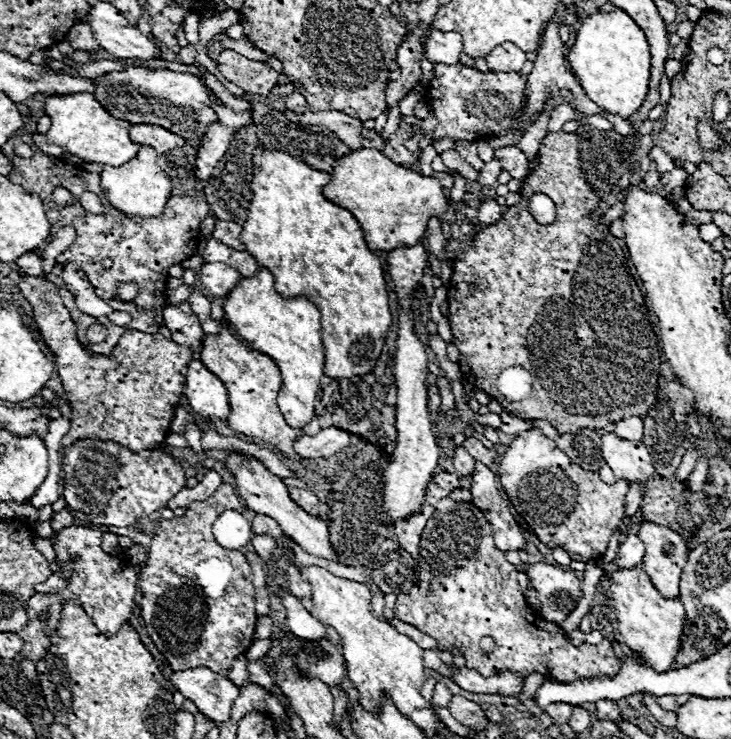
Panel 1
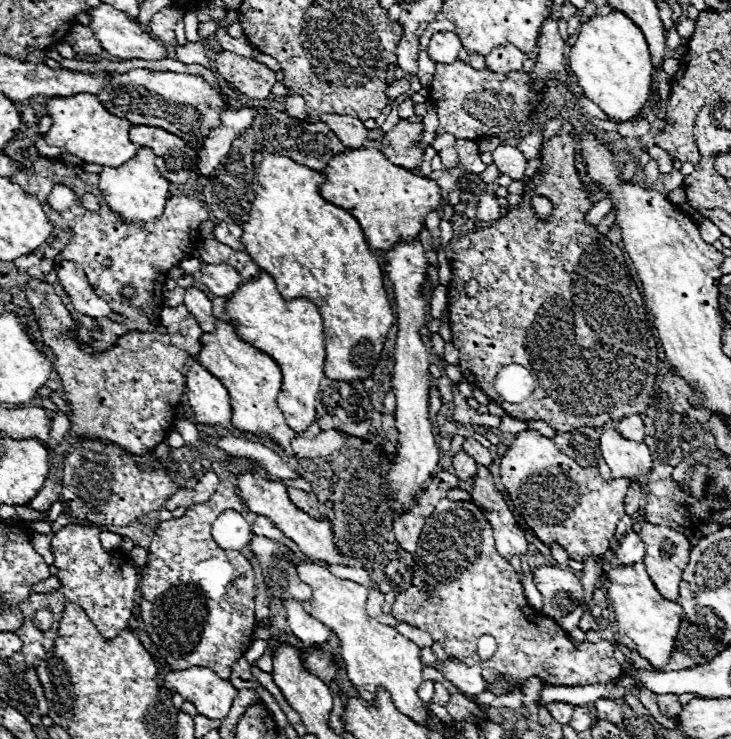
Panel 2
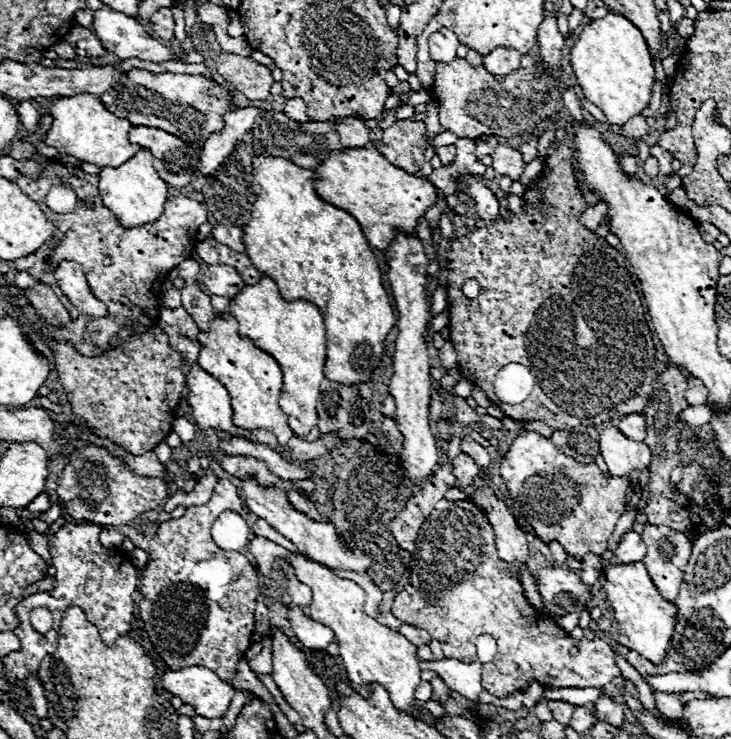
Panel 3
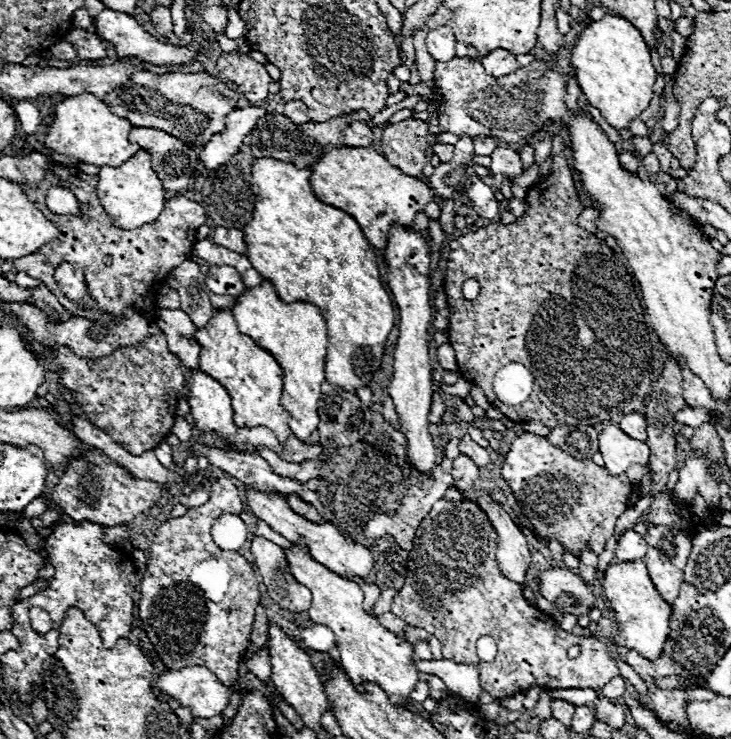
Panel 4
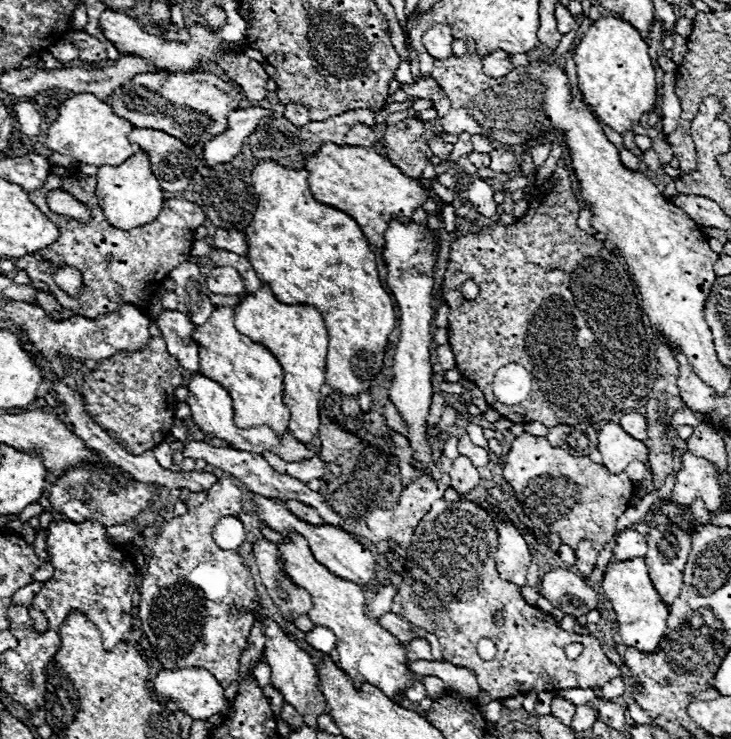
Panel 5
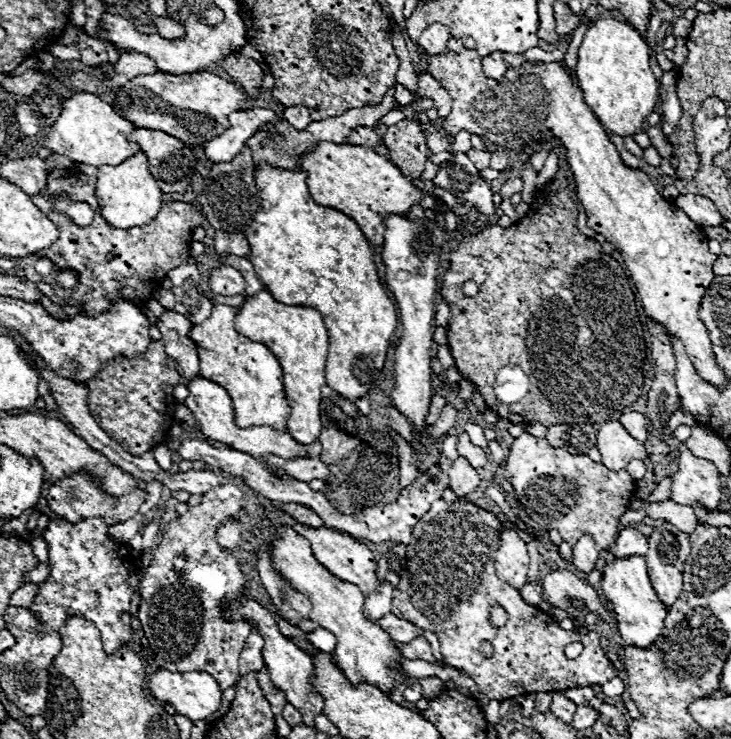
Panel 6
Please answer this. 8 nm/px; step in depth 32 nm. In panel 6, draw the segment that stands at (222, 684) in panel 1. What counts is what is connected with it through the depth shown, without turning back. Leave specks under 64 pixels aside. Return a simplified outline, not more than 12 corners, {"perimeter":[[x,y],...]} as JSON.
{"perimeter":[[158,670],[148,680],[154,698],[176,712],[206,720],[222,706],[208,672]]}

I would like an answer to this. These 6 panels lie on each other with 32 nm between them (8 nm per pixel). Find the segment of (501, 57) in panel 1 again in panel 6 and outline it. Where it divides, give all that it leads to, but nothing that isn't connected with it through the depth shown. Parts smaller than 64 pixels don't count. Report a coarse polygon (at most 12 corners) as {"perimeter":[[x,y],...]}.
{"perimeter":[[502,52],[482,58],[482,68],[488,78],[502,78],[508,64]]}

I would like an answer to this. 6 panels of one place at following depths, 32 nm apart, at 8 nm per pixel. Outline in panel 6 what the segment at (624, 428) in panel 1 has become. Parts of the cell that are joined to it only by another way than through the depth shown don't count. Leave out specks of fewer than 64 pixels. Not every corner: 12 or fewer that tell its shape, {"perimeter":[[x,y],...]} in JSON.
{"perimeter":[[624,412],[620,424],[638,442],[648,440],[648,418]]}

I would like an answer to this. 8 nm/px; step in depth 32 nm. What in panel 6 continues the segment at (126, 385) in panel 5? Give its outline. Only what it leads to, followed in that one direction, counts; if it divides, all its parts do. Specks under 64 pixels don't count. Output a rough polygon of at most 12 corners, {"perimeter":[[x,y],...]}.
{"perimeter":[[164,342],[88,388],[96,424],[140,456],[164,442],[182,380]]}

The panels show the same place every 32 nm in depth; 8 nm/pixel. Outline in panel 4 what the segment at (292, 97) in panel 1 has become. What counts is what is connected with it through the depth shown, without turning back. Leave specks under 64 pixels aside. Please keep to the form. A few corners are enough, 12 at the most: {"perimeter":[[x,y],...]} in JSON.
{"perimeter":[[302,100],[286,102],[284,116],[294,124],[304,124],[308,108]]}

